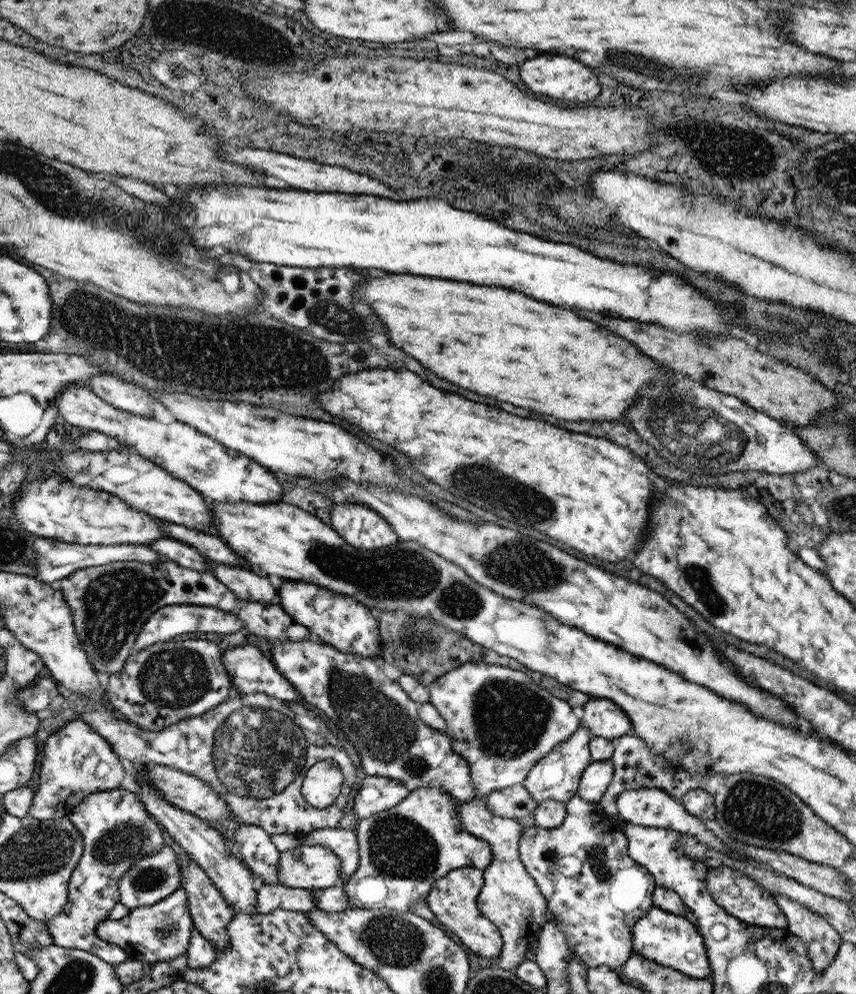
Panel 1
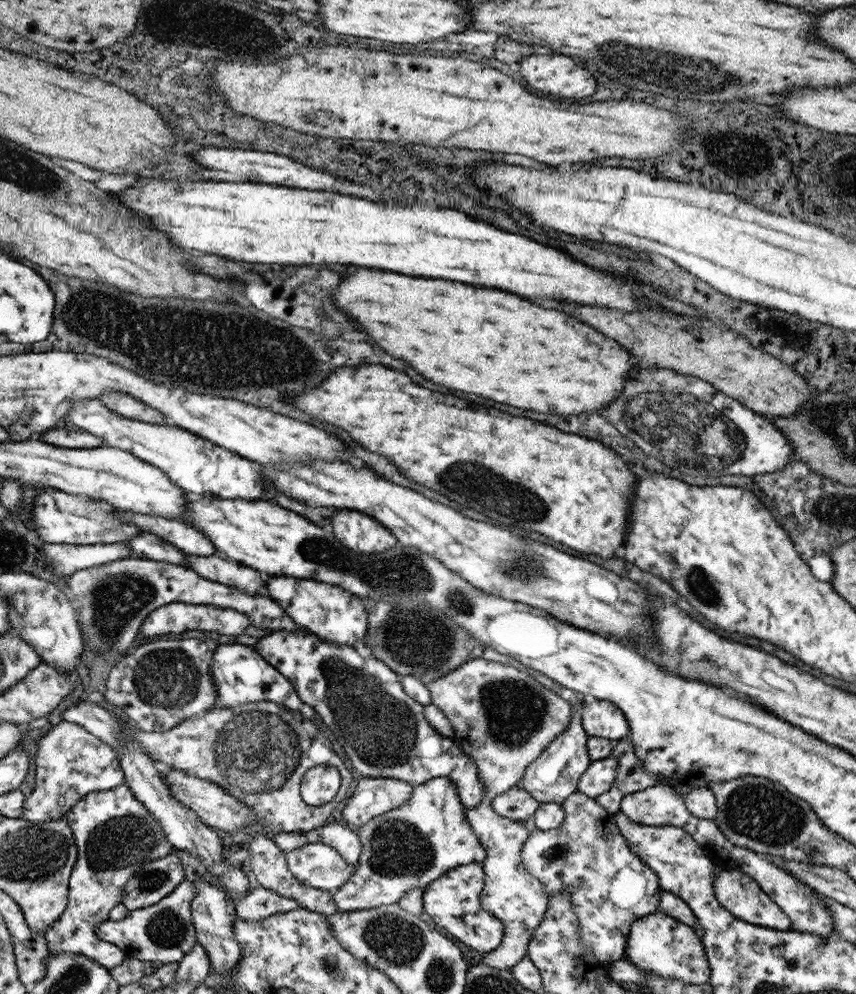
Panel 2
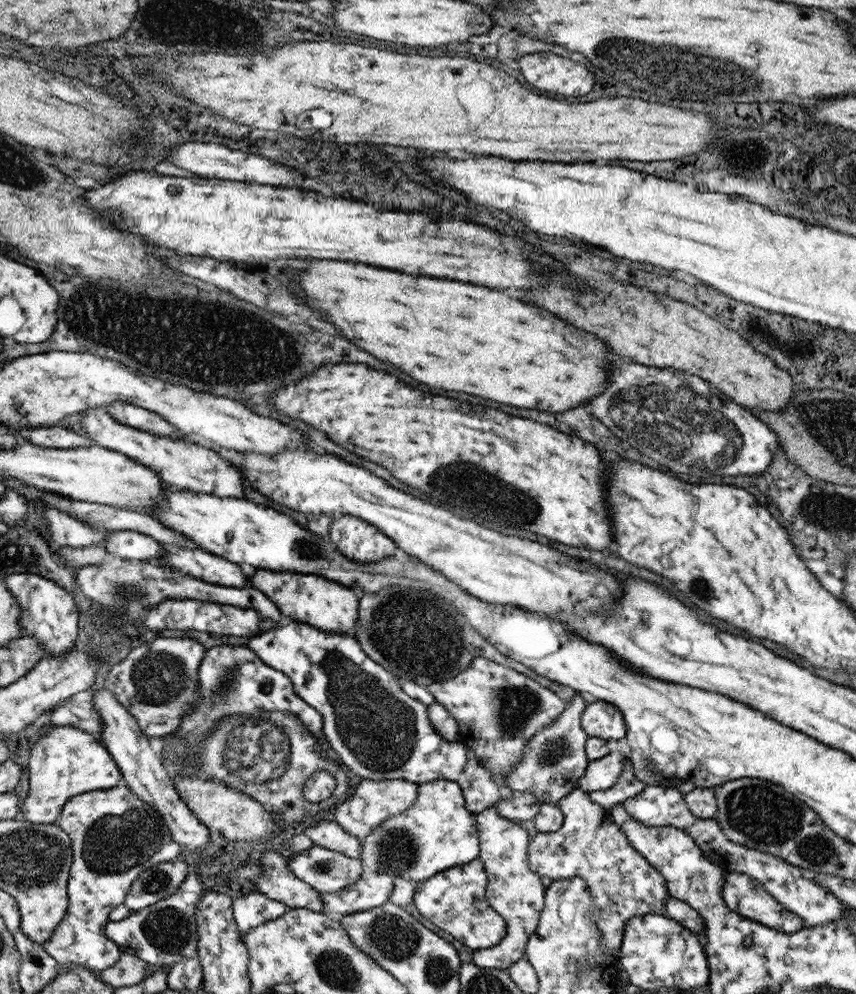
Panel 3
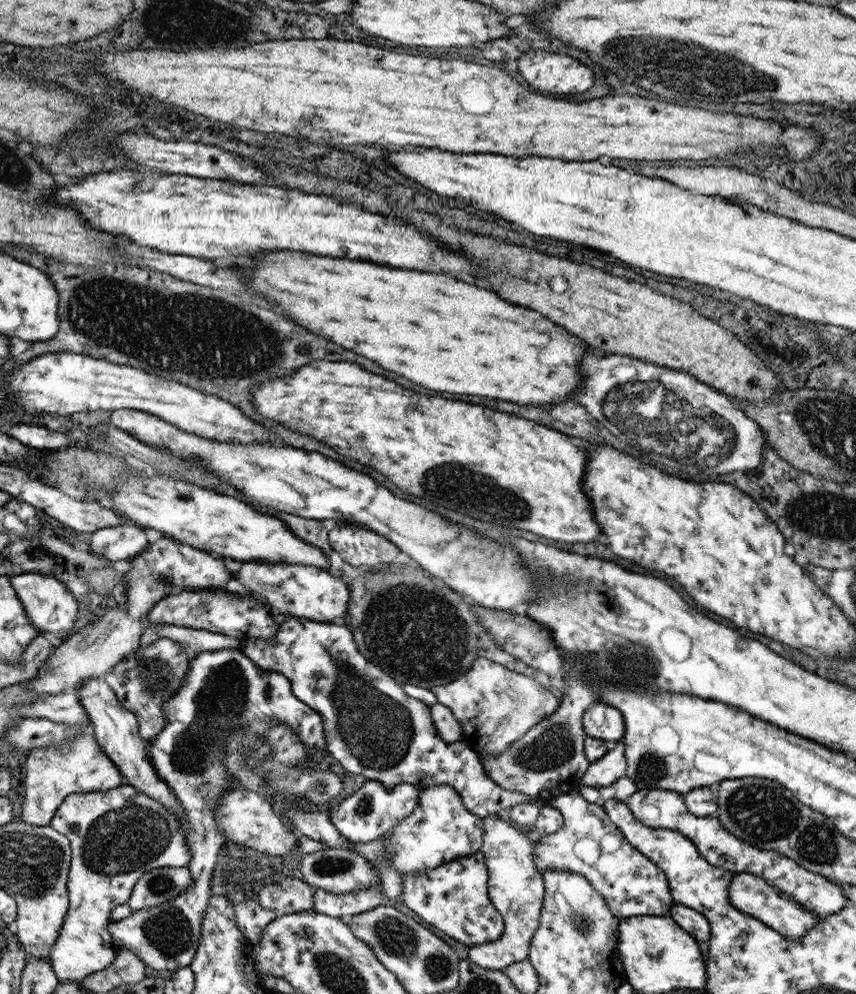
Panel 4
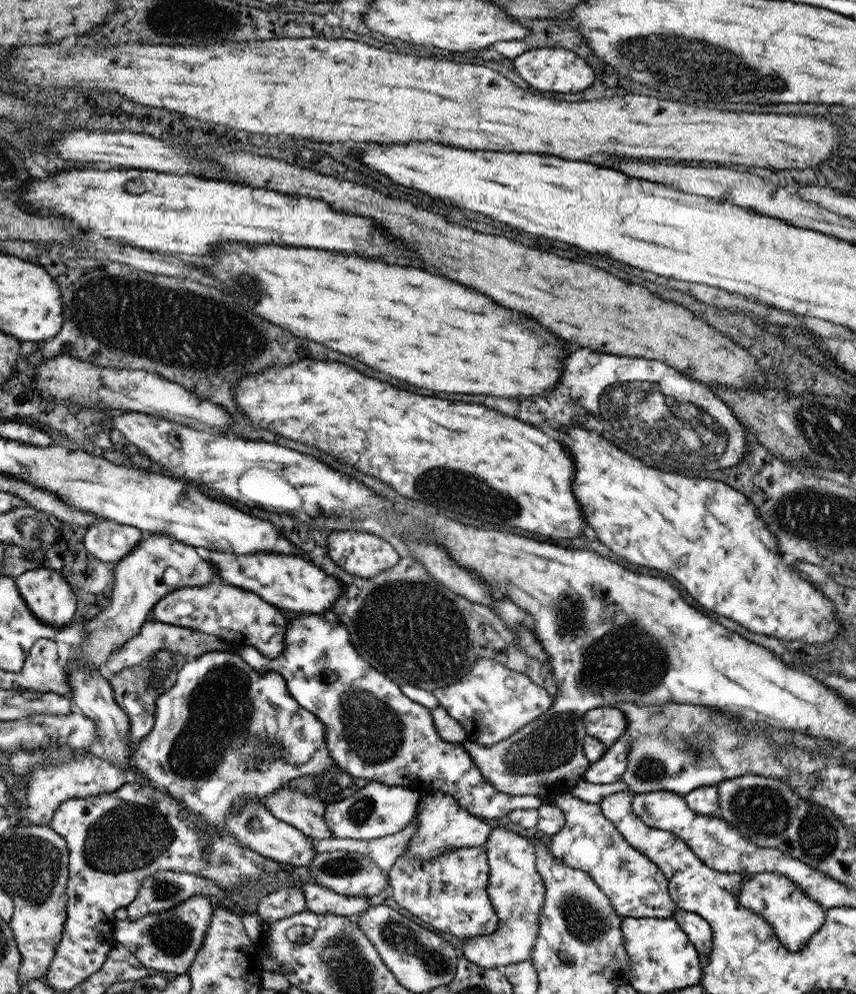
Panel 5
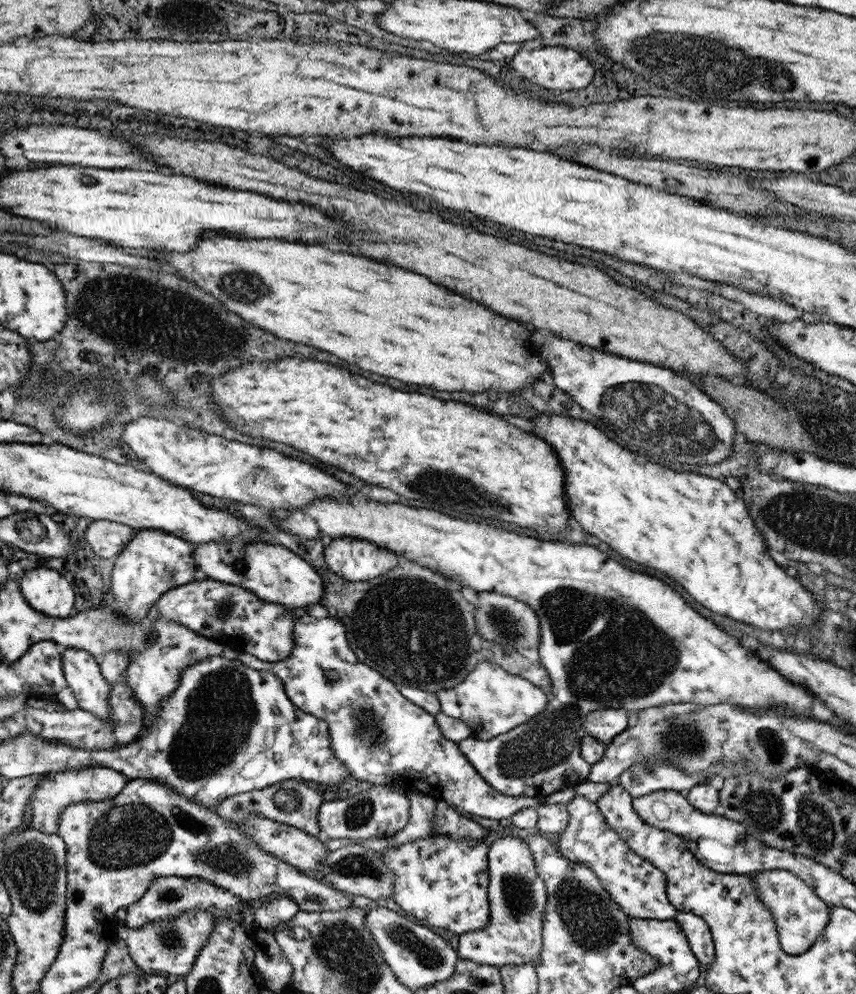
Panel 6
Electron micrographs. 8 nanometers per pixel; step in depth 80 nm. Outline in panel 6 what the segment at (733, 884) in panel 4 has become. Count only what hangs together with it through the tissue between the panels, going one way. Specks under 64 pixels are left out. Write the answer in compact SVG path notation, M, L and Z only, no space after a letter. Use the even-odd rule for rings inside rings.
M777 869L764 871L753 874L751 880L758 899L767 907L776 924L781 951L789 955L797 955L809 949L817 936L823 932L828 919L833 914L833 909L818 899L811 888L806 887L791 872Z

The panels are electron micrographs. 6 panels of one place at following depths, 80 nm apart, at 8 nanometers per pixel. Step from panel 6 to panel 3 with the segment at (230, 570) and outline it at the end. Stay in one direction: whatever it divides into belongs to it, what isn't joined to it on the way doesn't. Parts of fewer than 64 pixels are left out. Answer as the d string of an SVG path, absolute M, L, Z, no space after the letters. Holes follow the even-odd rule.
M255 569L248 575L249 587L262 592L275 608L292 621L324 631L345 633L357 626L358 591L315 573Z

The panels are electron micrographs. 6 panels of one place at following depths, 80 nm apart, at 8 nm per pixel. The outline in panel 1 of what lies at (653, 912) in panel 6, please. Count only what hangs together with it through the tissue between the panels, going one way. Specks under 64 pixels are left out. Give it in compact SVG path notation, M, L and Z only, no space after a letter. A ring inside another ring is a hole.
M576 794L564 804L564 808L567 810L565 812L564 823L557 828L546 830L539 827L532 827L532 830L528 832L523 827L523 833L521 833L519 843L519 857L524 863L525 870L533 878L533 881L536 882L536 885L539 886L540 892L547 900L547 919L558 922L558 927L564 932L565 944L568 944L571 954L579 958L587 968L606 966L615 970L632 955L632 926L634 922L645 916L646 912L654 906L652 899L652 892L655 887L654 880L649 875L649 872L645 871L645 868L642 868L634 860L629 858L629 855L626 853L627 840L625 836L618 829L617 824L611 822L611 818L609 818L609 815L604 812L604 809L600 805L591 804L591 801L586 801Z

